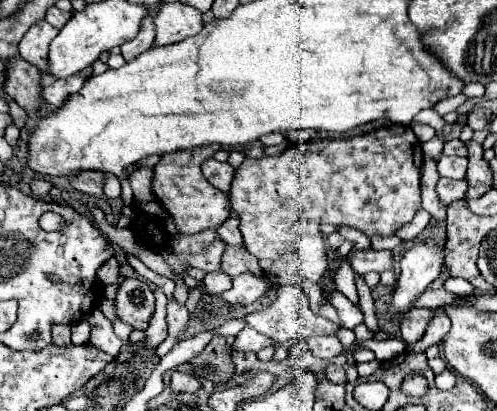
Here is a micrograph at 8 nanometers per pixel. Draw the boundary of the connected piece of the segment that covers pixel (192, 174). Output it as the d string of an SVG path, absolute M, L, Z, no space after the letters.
M212 144L184 152L172 152L162 156L160 162L154 166L154 196L162 204L162 208L172 216L180 234L196 234L208 228L216 230L220 224L226 222L226 216L230 216L230 196L218 192L208 180L204 180L200 168L202 160L212 158L216 150L218 148Z

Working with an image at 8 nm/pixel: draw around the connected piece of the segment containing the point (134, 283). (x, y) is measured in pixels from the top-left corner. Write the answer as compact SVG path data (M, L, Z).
M128 278L116 292L116 314L132 328L146 330L154 314L154 294L146 280Z

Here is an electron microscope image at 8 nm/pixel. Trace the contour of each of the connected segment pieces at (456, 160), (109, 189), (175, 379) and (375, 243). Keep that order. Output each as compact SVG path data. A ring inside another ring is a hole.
M442 156L438 160L440 176L452 178L452 180L464 180L466 178L466 166L468 166L468 158L460 158L460 156Z
M105 173L106 184L104 184L104 194L110 200L122 200L122 190L120 190L120 180L113 174Z
M172 372L172 378L170 378L170 388L174 394L184 394L184 392L198 392L200 390L200 380L194 376L194 374L186 374L186 372Z
M390 236L390 238L376 238L372 240L372 248L374 250L394 250L396 246L400 246L402 240L398 236Z

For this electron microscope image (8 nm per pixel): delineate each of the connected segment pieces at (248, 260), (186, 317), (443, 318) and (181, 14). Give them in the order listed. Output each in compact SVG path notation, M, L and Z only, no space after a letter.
M226 248L222 256L222 270L228 276L238 276L240 272L252 272L256 276L264 276L264 270L258 266L258 258L238 248Z
M176 300L168 302L168 338L158 346L158 348L166 348L166 352L180 340L180 336L186 332L188 322L190 322L190 314L184 306L176 304Z
M438 312L438 314L430 320L422 342L416 342L412 348L406 348L406 350L418 352L418 350L430 348L432 344L440 344L440 342L442 342L442 336L446 336L446 332L450 332L450 318L448 318L444 312Z
M170 2L164 4L154 18L156 24L156 40L154 44L174 44L188 36L194 36L202 30L202 12L196 12L196 8L190 8L182 2Z

